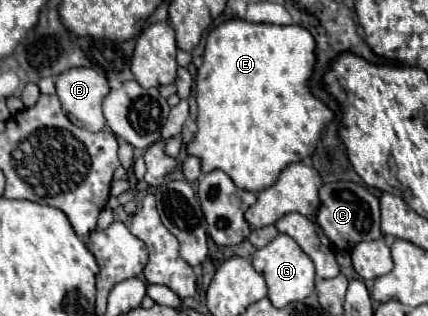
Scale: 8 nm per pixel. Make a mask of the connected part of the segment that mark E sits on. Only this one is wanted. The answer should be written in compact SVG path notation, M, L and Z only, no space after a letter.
M233 19L209 33L203 65L199 67L195 83L199 109L197 133L185 147L187 155L201 159L203 173L221 169L239 189L257 193L271 187L287 165L313 155L323 127L333 119L333 111L307 89L315 65L313 49L315 39L301 25L267 25Z

